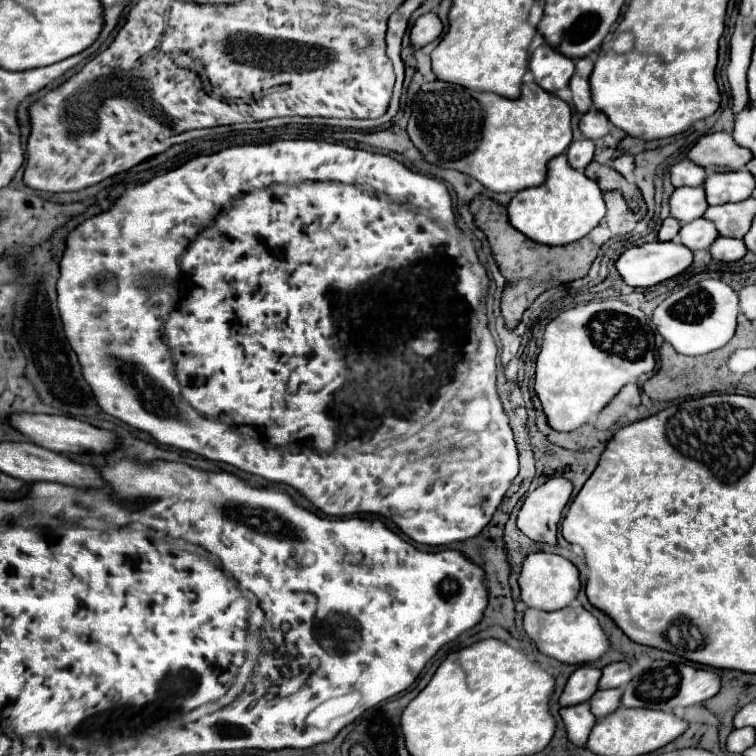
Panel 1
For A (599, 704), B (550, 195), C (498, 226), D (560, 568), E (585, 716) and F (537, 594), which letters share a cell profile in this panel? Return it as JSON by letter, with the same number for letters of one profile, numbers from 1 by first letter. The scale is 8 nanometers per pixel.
{"A":1,"B":2,"C":3,"D":4,"E":5,"F":4}

